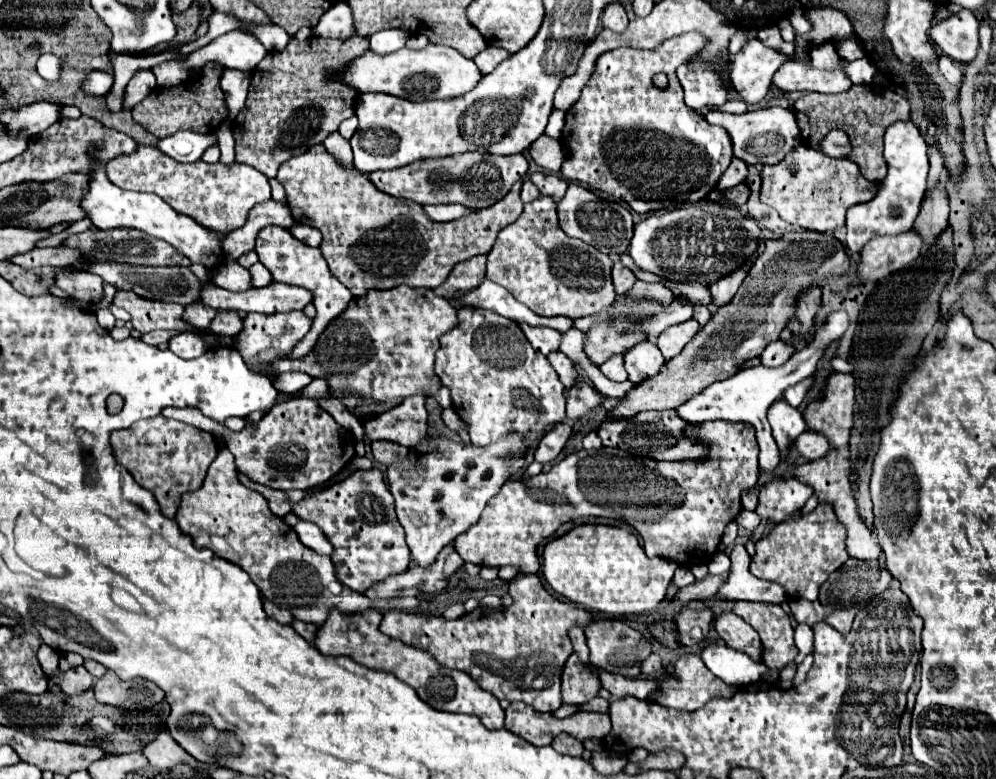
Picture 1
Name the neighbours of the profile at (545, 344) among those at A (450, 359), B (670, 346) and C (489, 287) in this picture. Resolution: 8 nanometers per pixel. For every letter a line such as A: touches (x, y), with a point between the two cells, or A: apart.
A: touches (529, 341)
B: apart
C: touches (542, 326)

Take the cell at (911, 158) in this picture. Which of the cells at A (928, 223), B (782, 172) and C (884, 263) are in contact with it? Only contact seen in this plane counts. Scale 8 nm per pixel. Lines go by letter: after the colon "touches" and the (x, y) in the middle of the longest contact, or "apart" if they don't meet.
A: touches (919, 208)
B: touches (861, 202)
C: touches (884, 235)

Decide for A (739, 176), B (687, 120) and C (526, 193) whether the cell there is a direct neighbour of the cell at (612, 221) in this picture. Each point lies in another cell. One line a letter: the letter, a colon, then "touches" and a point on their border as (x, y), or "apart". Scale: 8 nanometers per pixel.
A: apart
B: touches (582, 184)
C: apart

